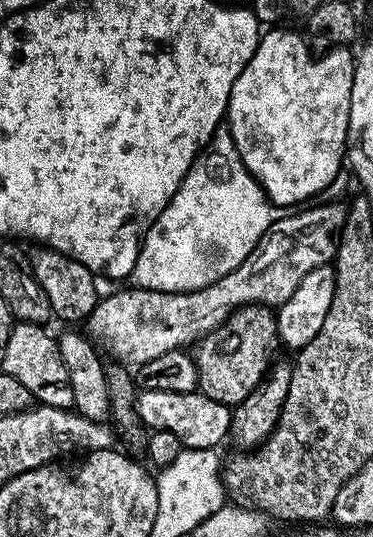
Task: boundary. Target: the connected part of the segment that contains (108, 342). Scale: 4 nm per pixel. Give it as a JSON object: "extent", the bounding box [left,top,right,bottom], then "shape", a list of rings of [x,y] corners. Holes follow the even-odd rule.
{"extent":[85,202,346,368],"shape":[[[326,202],[323,206],[310,204],[297,212],[275,217],[262,233],[256,248],[232,272],[200,290],[187,294],[169,294],[159,290],[129,288],[118,290],[101,299],[98,307],[85,319],[89,337],[110,349],[115,363],[137,368],[179,348],[190,348],[207,334],[223,326],[227,318],[242,306],[277,308],[296,292],[300,280],[312,268],[331,265],[338,251],[338,234],[346,219],[346,206]],[[299,213],[299,214],[298,214]],[[191,345],[191,346],[190,346]]]}

